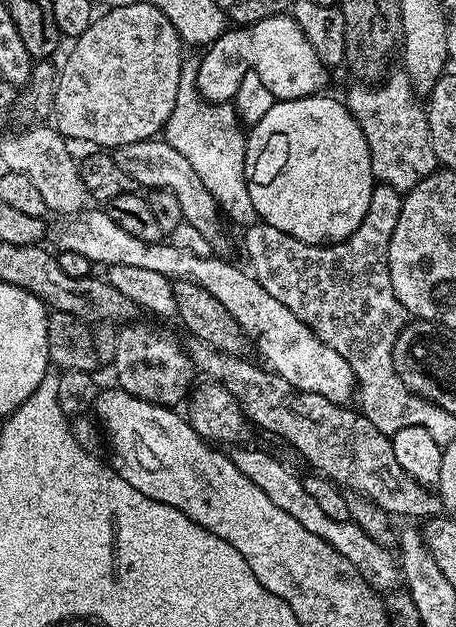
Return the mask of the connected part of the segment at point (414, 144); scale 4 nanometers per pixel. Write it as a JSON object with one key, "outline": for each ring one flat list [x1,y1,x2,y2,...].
{"outline":[[403,71,389,72,379,83,356,84,360,85,349,91,346,104,358,127,362,127,362,135,366,135,373,178,379,184,401,191,414,188,438,168,430,139,427,108,416,102,419,101,418,94]]}

